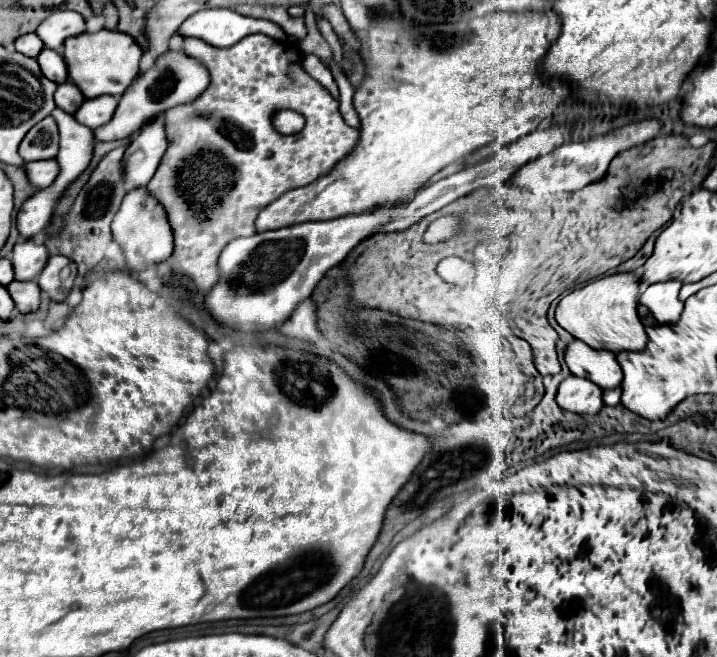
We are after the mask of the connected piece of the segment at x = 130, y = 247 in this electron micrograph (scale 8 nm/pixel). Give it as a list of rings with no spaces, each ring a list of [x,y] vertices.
[[[135,188],[125,196],[113,220],[113,240],[123,248],[127,268],[131,272],[141,272],[147,264],[159,264],[171,256],[173,232],[171,232],[165,208],[157,202],[155,196],[149,194],[147,188]]]

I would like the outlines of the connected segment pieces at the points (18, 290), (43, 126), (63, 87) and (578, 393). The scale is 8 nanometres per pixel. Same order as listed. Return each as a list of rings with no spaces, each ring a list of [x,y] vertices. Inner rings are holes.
[[[13,280],[9,286],[7,286],[13,302],[15,302],[15,308],[19,312],[35,312],[39,308],[39,286],[35,282],[17,282]]]
[[[53,116],[37,122],[23,138],[19,146],[19,154],[23,160],[49,160],[55,158],[59,150],[59,132]]]
[[[71,80],[59,84],[55,90],[55,104],[57,104],[57,108],[61,108],[67,114],[75,114],[83,100],[85,100],[85,96],[81,96],[81,90]]]
[[[569,376],[561,382],[555,402],[559,408],[569,410],[573,414],[597,414],[603,408],[601,394],[601,388],[589,384],[589,380]]]

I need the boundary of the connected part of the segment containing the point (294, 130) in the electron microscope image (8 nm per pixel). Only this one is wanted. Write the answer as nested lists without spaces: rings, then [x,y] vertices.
[[[281,110],[273,118],[273,126],[281,134],[293,135],[301,132],[305,118],[293,110]]]

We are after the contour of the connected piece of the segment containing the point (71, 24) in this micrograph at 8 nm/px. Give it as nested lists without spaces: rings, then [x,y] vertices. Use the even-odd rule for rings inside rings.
[[[55,10],[35,30],[35,34],[43,40],[43,44],[57,52],[61,52],[61,44],[65,42],[65,38],[83,32],[85,32],[85,20],[79,12],[73,10]]]

